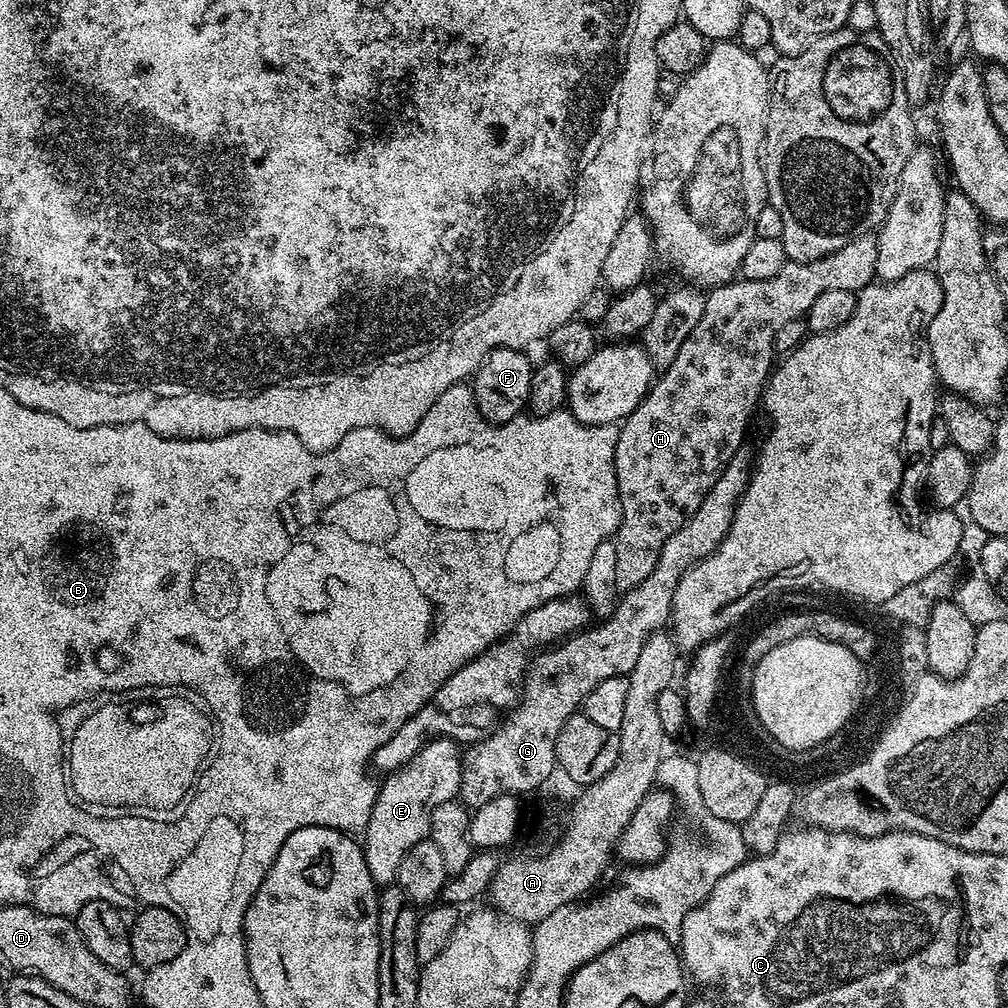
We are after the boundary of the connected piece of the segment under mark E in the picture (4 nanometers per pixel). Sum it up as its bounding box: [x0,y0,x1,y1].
[362,738,462,886]

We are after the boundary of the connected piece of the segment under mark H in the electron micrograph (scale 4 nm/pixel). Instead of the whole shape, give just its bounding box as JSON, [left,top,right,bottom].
[614,234,878,590]

